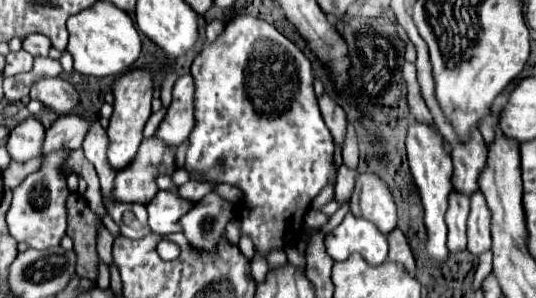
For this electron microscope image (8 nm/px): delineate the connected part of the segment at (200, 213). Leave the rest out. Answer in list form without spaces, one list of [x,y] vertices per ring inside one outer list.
[[[208,193],[204,199],[200,199],[180,219],[190,245],[216,251],[216,243],[224,235],[226,223],[234,217],[234,209],[234,203],[222,199],[218,193]]]

